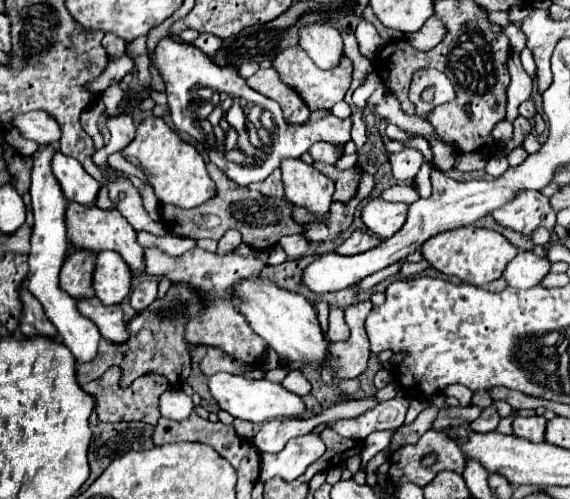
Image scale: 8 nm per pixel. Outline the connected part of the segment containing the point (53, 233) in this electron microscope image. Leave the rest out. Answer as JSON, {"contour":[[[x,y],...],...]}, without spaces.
{"contour":[[[52,145],[40,147],[32,155],[34,157],[34,169],[32,169],[30,195],[32,195],[34,227],[32,227],[28,291],[42,303],[48,319],[58,329],[60,341],[72,351],[76,361],[82,363],[82,361],[90,361],[90,357],[94,357],[98,341],[100,341],[100,333],[98,333],[98,327],[90,319],[86,319],[78,313],[76,301],[60,289],[58,273],[60,273],[60,267],[62,267],[64,257],[68,253],[68,239],[66,239],[66,227],[64,227],[64,209],[66,209],[68,201],[66,201],[66,197],[62,197],[62,189],[50,173],[50,149],[52,149]]]}

